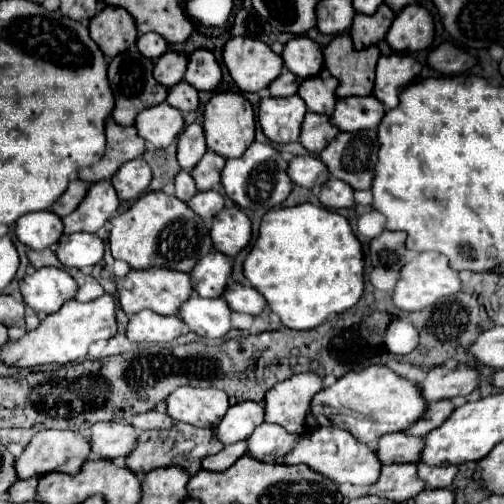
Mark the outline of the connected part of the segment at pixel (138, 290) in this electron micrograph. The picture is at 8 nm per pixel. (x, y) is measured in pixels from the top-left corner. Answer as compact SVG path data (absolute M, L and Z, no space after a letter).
M167 268L131 270L125 278L117 280L117 288L119 288L119 304L127 314L135 314L139 310L153 310L161 316L171 316L177 314L179 306L187 302L187 298L193 294L193 282L189 274Z

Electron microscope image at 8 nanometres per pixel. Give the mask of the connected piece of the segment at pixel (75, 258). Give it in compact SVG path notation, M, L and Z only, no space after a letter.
M79 232L79 234L61 236L57 256L63 266L81 270L81 268L95 266L97 262L101 262L103 252L105 252L103 240L97 234Z

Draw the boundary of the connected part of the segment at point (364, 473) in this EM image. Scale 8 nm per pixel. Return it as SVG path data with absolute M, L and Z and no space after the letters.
M315 428L301 436L293 450L283 458L283 464L307 464L311 470L331 478L337 484L349 482L355 486L371 486L379 478L381 462L373 448L355 440L347 430L341 428Z

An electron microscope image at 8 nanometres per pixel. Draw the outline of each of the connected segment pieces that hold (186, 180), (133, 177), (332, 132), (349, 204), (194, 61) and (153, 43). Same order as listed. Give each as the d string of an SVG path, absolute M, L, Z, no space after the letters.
M179 172L177 178L175 178L175 196L183 202L189 202L197 192L197 186L195 186L195 180L191 178L189 172Z
M143 158L129 160L111 178L111 184L121 200L139 198L147 190L149 182L151 182L151 168Z
M307 112L303 120L303 130L301 130L301 144L313 152L319 154L335 136L339 134L337 126L331 126L329 116Z
M331 178L331 180L323 186L319 198L321 198L321 202L323 202L327 208L353 208L353 206L357 204L355 198L353 198L353 192L355 192L355 190L351 190L351 186L347 186L343 180Z
M195 50L189 56L189 64L187 64L187 72L185 72L185 82L195 86L197 90L213 92L219 86L221 78L223 78L221 66L215 60L213 52L209 52L209 50Z
M147 32L137 38L137 48L143 56L157 60L161 54L165 54L169 50L169 42L165 42L165 38L155 32Z

